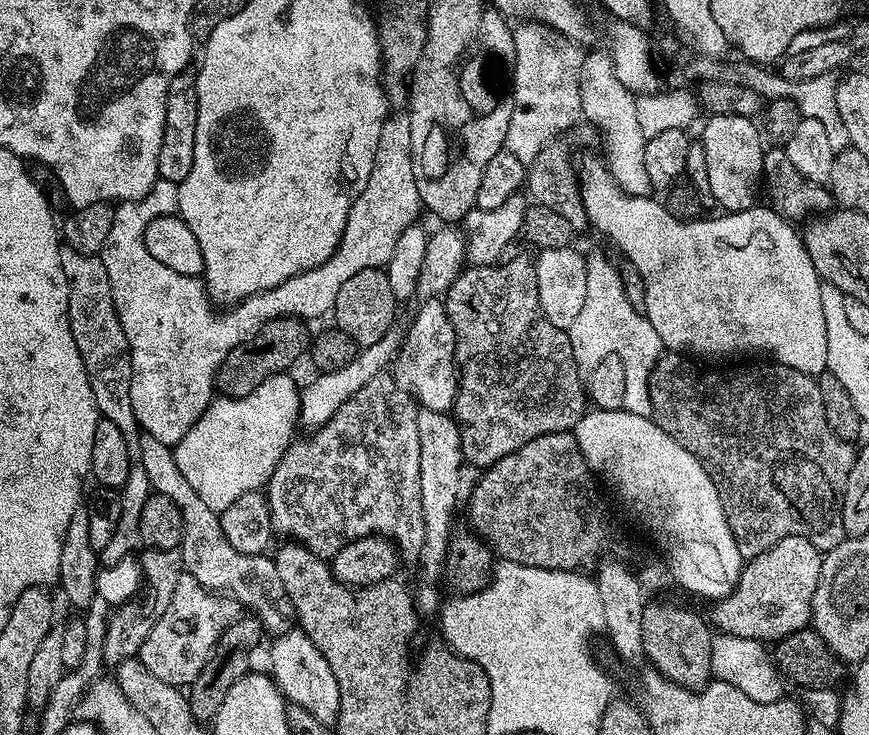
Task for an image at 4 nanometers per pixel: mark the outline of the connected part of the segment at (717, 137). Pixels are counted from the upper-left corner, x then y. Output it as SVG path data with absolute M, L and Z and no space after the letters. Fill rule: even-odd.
M711 115L704 128L704 134L700 137L700 143L706 152L706 166L709 171L710 190L713 201L720 204L723 211L741 212L753 207L756 203L758 188L762 186L764 172L764 145L759 127L754 126L755 121L749 117L738 115Z

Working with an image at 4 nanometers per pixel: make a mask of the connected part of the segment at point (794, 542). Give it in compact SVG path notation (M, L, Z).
M801 536L782 538L774 546L770 546L770 550L747 561L740 569L740 577L732 593L711 605L710 620L715 631L729 632L738 638L750 638L761 642L775 642L795 632L805 631L812 618L814 590L818 586L823 561L822 553L806 538Z

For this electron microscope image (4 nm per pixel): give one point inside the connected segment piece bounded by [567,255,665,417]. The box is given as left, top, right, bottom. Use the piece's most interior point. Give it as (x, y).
(607, 310)

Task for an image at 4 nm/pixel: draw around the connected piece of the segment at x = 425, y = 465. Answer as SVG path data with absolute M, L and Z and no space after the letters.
M421 407L416 413L416 421L420 439L420 501L424 523L424 544L420 547L418 564L428 572L436 572L439 568L441 571L448 558L452 515L456 512L456 499L460 496L460 431L448 412Z

